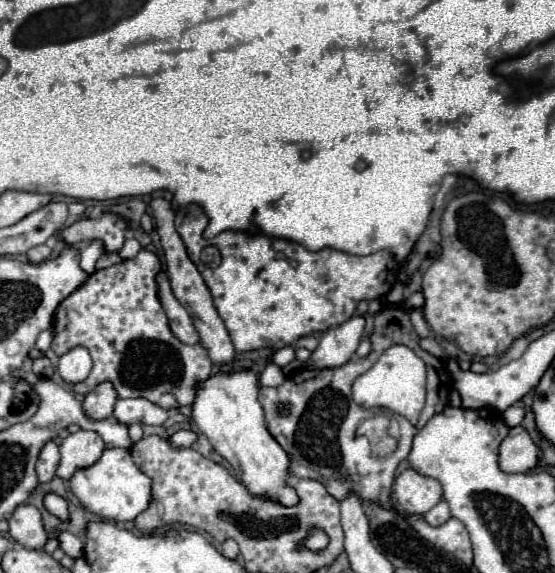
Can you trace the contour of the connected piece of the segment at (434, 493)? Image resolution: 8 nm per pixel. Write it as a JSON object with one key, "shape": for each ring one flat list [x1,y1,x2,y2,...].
{"shape":[[407,468,401,472,393,484,393,494,399,502,399,506,407,514,423,516,429,512,443,496,441,484,435,478,421,476,419,472]]}

